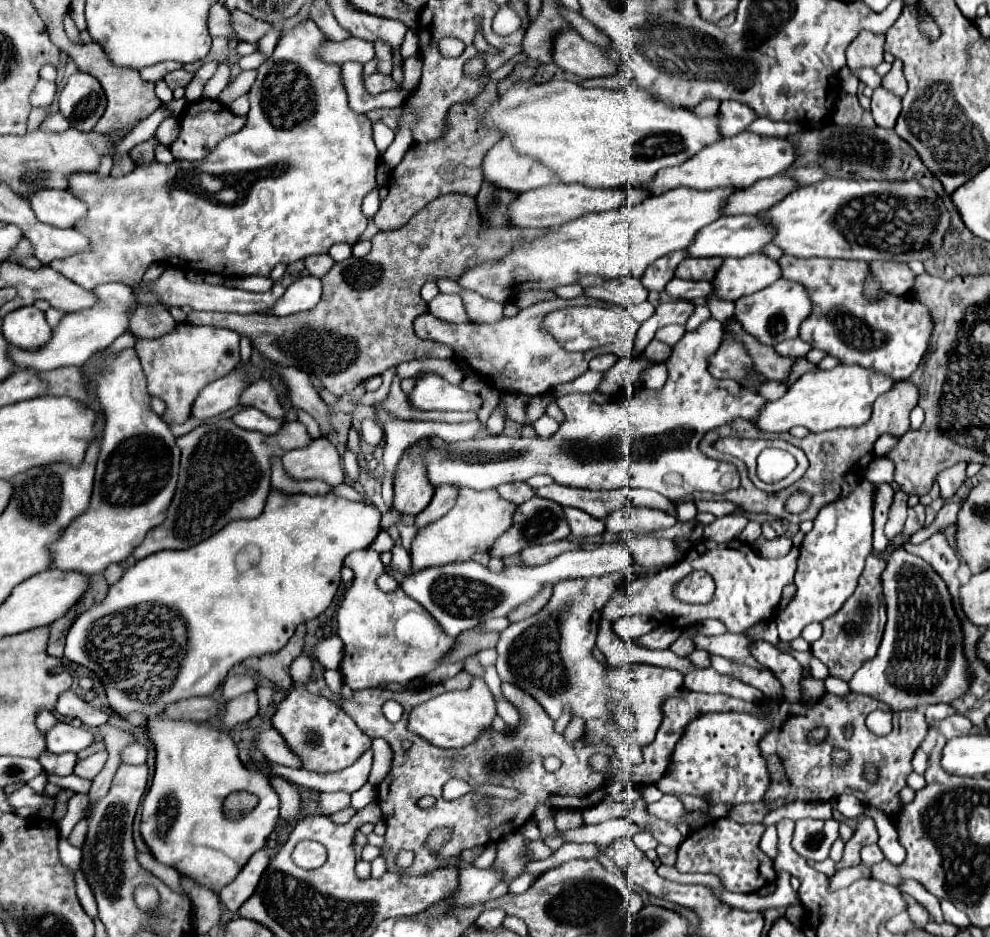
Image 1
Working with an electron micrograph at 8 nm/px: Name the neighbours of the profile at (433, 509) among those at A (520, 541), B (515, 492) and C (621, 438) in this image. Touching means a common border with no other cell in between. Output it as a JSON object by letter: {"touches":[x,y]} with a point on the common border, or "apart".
{"A":"apart","B":"apart","C":{"touches":[447,484]}}

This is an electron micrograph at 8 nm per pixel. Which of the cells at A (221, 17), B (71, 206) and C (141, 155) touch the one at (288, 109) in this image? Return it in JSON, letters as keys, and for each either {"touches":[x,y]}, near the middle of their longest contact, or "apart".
{"A":"apart","B":{"touches":[82,202]},"C":{"touches":[146,163]}}

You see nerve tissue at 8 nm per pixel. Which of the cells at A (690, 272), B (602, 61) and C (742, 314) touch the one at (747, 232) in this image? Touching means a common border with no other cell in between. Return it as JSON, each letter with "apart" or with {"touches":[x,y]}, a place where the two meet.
{"A":{"touches":[705,256]},"B":"apart","C":"apart"}

